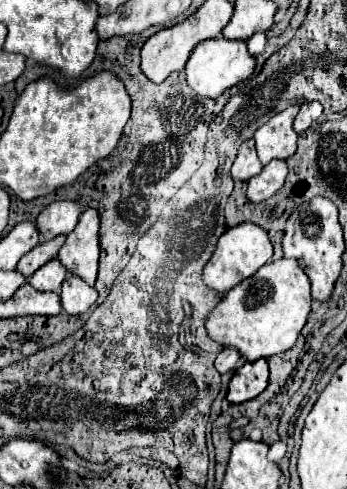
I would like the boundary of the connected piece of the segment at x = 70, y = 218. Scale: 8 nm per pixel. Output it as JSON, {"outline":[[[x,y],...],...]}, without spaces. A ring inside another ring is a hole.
{"outline":[[[54,201],[50,203],[36,219],[40,235],[44,241],[54,239],[56,235],[68,235],[78,225],[82,207],[78,201]]]}

